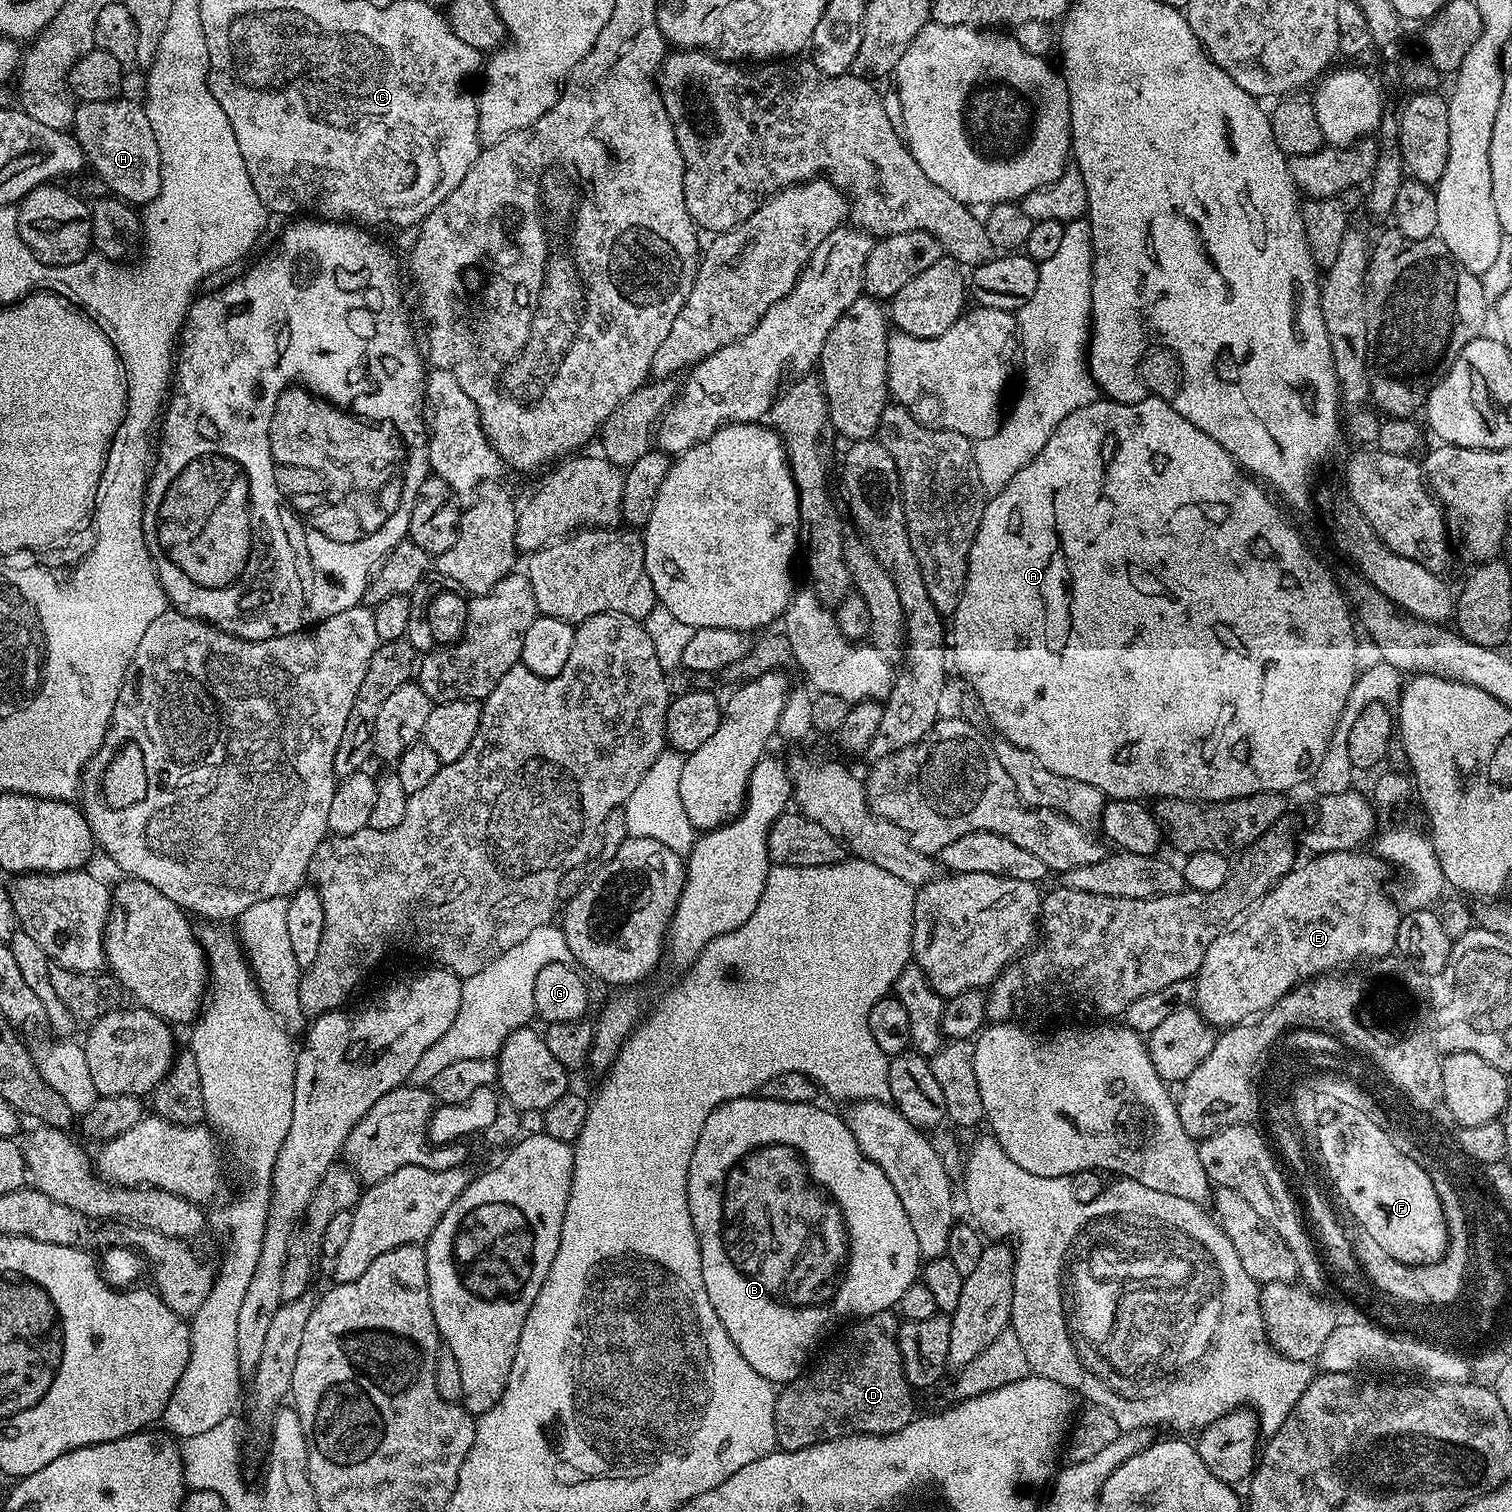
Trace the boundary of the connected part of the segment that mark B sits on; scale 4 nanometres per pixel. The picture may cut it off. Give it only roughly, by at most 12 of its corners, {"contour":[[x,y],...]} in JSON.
{"contour":[[756,1094],[688,1171],[702,1282],[783,1386],[922,1257],[845,1117]]}

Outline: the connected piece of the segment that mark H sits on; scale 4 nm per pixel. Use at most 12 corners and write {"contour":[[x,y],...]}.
{"contour":[[132,100],[80,102],[72,123],[111,195],[147,206],[158,138]]}

